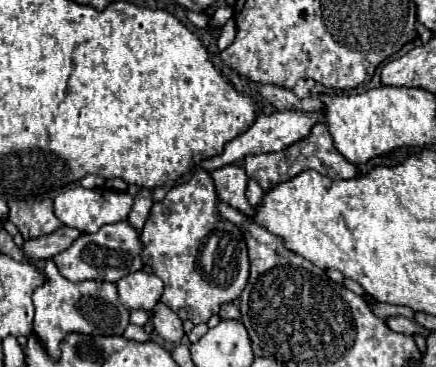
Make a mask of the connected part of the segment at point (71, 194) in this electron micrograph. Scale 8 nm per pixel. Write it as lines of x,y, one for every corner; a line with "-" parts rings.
74,186
66,192
62,192
56,200
54,200
54,212
60,218
62,224
78,228
80,232
98,232
100,226
104,224
116,224
120,220
126,220
130,210
132,210
134,198
128,192
116,192
116,190
86,190
82,186

